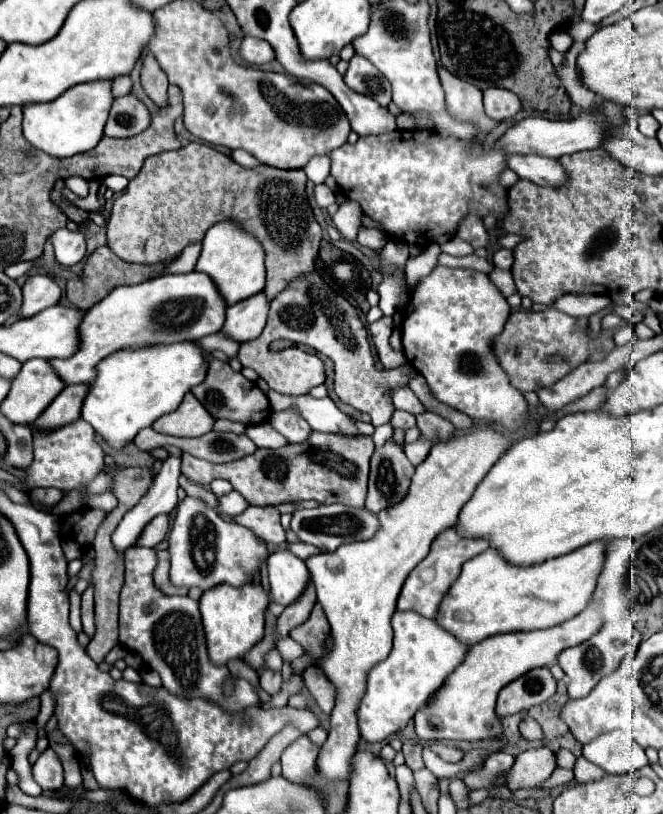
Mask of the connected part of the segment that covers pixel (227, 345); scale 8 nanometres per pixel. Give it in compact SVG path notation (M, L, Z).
M223 331L213 333L213 335L205 337L205 339L200 339L197 341L197 344L201 345L201 347L205 347L207 353L219 349L219 351L223 351L227 357L235 357L235 355L237 355L237 349L239 349L239 343L233 341L231 337L227 337Z

